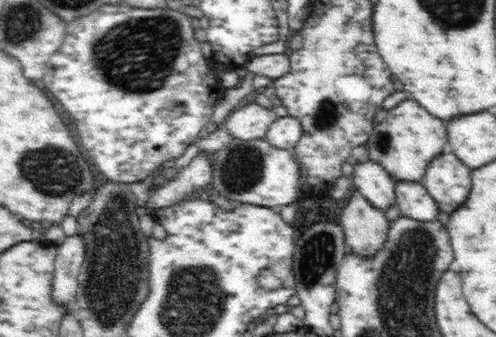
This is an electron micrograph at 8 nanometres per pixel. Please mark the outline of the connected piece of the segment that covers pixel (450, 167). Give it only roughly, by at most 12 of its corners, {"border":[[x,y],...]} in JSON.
{"border":[[448,149],[422,184],[439,209],[467,200],[473,170]]}

